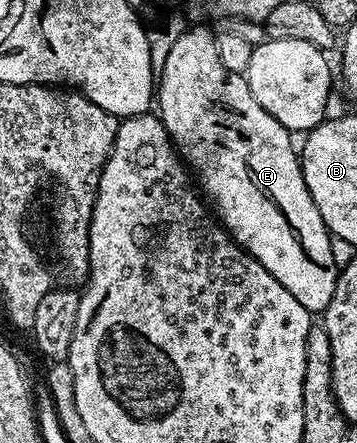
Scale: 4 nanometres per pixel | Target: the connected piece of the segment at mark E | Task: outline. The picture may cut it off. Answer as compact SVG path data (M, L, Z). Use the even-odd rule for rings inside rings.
M188 27L170 47L170 53L166 55L164 68L159 70L158 73L158 77L160 77L160 110L158 110L160 122L166 127L168 136L172 138L177 153L180 154L181 158L186 162L187 168L194 174L195 180L196 177L200 180L201 186L199 185L199 188L203 190L206 197L206 192L208 192L209 198L207 197L207 200L209 202L212 200L216 204L216 209L214 208L215 216L228 230L232 240L244 252L252 256L255 261L262 263L262 267L266 267L266 271L270 271L270 275L274 275L274 279L278 279L278 283L282 283L282 287L286 287L286 291L290 291L290 295L294 295L294 299L298 299L298 303L302 303L302 307L306 307L309 313L313 315L323 314L325 307L328 306L330 299L334 295L338 264L336 265L336 257L332 254L333 238L330 236L327 227L324 226L322 215L318 215L318 207L314 207L314 199L304 182L304 176L300 170L298 149L297 146L292 146L293 134L286 127L282 127L282 123L278 123L278 119L274 119L274 115L270 115L262 107L262 103L258 103L258 99L254 99L254 91L250 91L247 76L231 73L229 69L222 67L222 59L218 59L216 38L217 34L215 32L211 33L208 29L192 29L192 27Z

